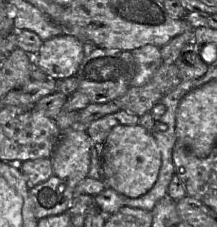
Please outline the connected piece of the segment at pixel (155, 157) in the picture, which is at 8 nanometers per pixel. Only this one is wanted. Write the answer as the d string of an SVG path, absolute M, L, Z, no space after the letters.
M141 125L115 126L102 144L101 164L107 188L129 198L139 198L155 185L161 168L161 152L156 140Z

